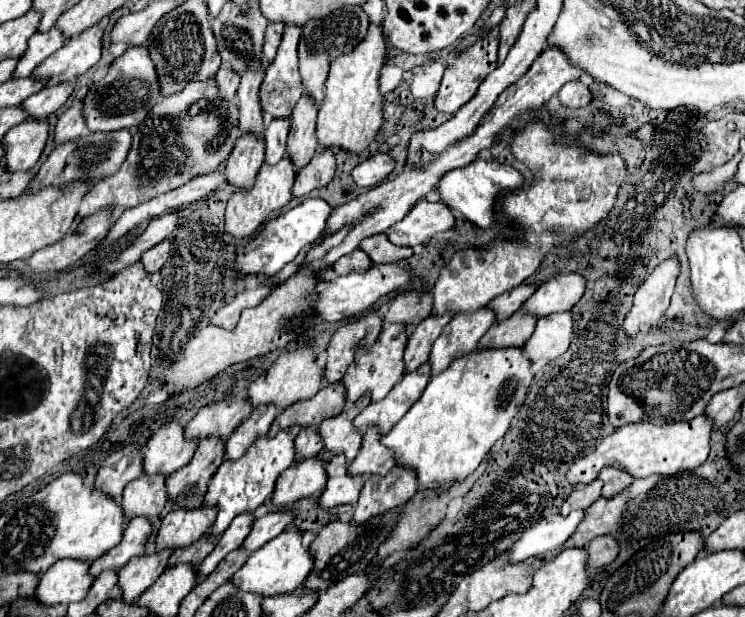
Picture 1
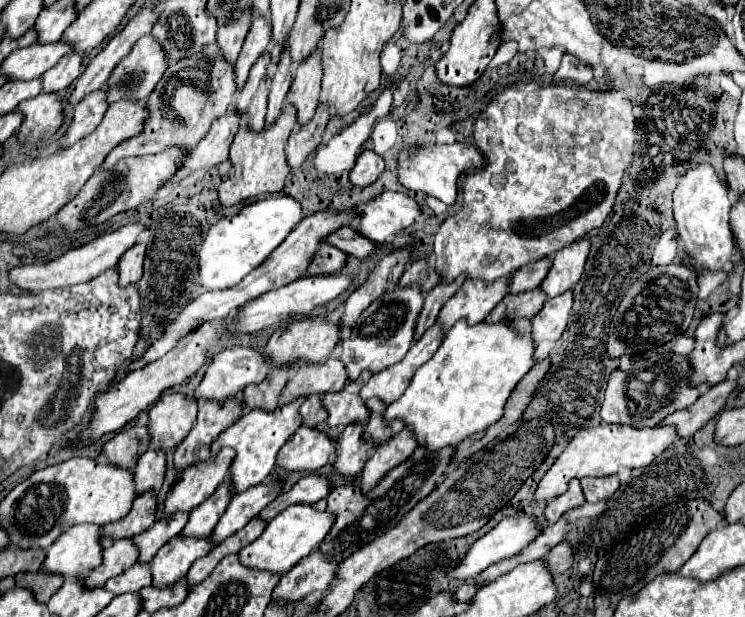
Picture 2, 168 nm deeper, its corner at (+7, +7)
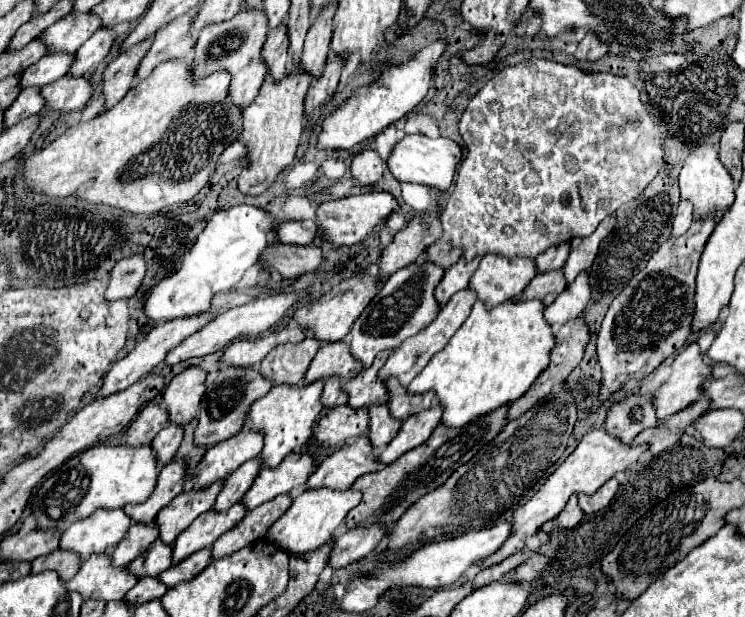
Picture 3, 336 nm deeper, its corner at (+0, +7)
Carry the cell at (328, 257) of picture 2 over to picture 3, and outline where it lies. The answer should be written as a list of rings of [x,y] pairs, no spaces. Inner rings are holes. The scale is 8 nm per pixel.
[[[273,246],[265,256],[261,256],[261,262],[267,270],[277,270],[283,274],[283,278],[301,278],[305,274],[317,272],[321,264],[325,262],[323,250],[317,246]]]

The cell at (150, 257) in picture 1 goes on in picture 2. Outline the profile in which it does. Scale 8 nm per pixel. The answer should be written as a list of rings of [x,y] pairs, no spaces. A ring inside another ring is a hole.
[[[134,244],[124,252],[124,256],[118,262],[118,284],[130,286],[136,284],[142,278],[142,262],[144,262],[146,244]]]

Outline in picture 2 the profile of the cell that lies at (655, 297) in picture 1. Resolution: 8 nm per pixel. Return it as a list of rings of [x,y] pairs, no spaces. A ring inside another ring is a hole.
[[[674,228],[666,230],[656,248],[654,248],[654,258],[652,258],[652,264],[670,264],[674,258],[676,258],[676,250],[678,250],[678,232]]]

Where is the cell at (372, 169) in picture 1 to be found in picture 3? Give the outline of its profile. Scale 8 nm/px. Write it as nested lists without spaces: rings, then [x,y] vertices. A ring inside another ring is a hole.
[[[375,150],[359,152],[351,162],[351,174],[361,186],[373,186],[383,178],[385,160]]]

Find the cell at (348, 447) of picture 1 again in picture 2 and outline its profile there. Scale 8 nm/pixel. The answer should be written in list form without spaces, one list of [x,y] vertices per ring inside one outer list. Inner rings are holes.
[[[362,372],[362,376],[358,376],[358,380],[354,380],[354,384],[348,382],[340,392],[324,394],[322,402],[328,410],[328,426],[330,428],[348,426],[352,422],[368,420],[370,412],[368,412],[366,404],[358,398],[358,392],[362,390],[364,382],[370,376],[372,376],[372,372]]]

